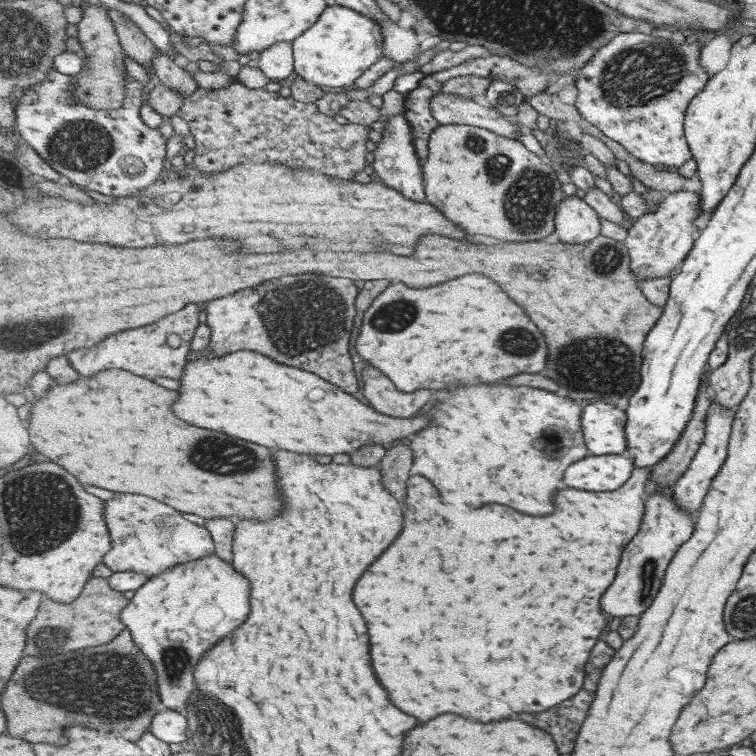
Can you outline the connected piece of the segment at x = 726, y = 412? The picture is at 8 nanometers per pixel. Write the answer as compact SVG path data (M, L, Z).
M715 400L712 401L711 410L709 415L707 415L706 438L699 452L695 455L694 460L691 461L690 468L687 469L687 472L678 480L672 490L675 501L683 509L691 511L691 513L698 514L701 512L707 493L710 492L711 485L714 484L715 474L717 474L717 470L721 468L721 464L725 460L728 439L730 438L730 426L736 408L737 406L723 407L723 405L719 405Z

